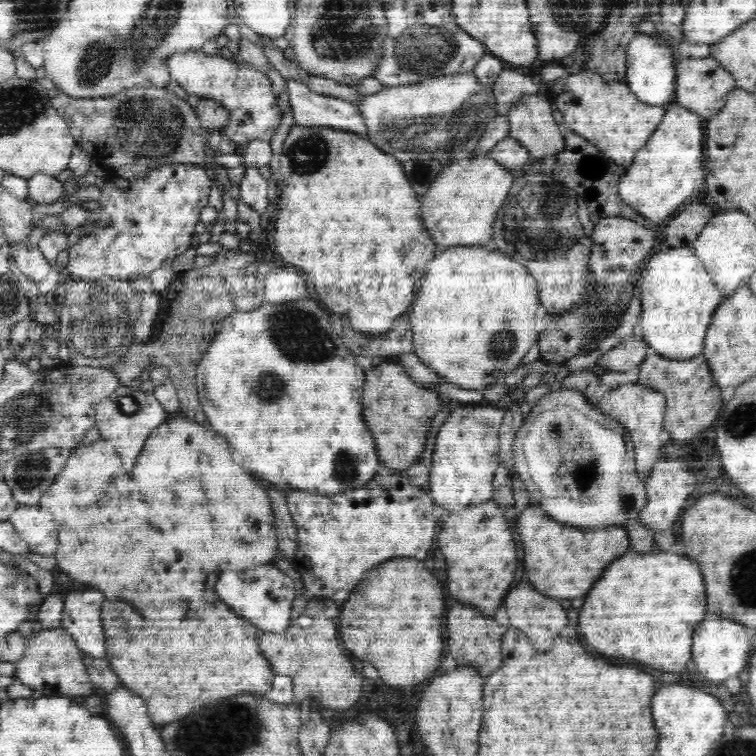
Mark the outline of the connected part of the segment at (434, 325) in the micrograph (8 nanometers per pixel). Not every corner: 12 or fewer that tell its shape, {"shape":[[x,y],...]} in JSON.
{"shape":[[502,252],[428,262],[413,349],[449,384],[504,383],[539,337],[534,277]]}

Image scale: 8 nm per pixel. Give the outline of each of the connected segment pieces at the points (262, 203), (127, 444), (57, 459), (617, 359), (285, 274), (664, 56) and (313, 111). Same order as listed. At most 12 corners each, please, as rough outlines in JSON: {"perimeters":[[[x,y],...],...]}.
{"perimeters":[[[246,168],[240,199],[263,215],[268,208],[266,171]],[[122,385],[96,406],[101,438],[132,470],[167,421],[154,392]],[[63,447],[22,454],[3,477],[22,506],[39,504],[64,468]],[[628,340],[598,358],[602,370],[630,372],[651,354],[647,342]],[[294,268],[272,269],[263,283],[268,304],[308,296]],[[634,36],[625,83],[641,102],[674,100],[676,59],[666,38]],[[286,81],[293,126],[364,136],[355,105]]]}

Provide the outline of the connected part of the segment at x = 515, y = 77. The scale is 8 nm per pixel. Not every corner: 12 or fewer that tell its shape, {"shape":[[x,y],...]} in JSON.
{"shape":[[504,68],[492,87],[496,114],[536,95],[536,74]]}

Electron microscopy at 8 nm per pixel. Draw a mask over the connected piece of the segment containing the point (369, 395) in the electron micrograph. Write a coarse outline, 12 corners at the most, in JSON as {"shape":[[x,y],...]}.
{"shape":[[398,362],[368,369],[364,420],[380,464],[421,460],[447,401]]}

